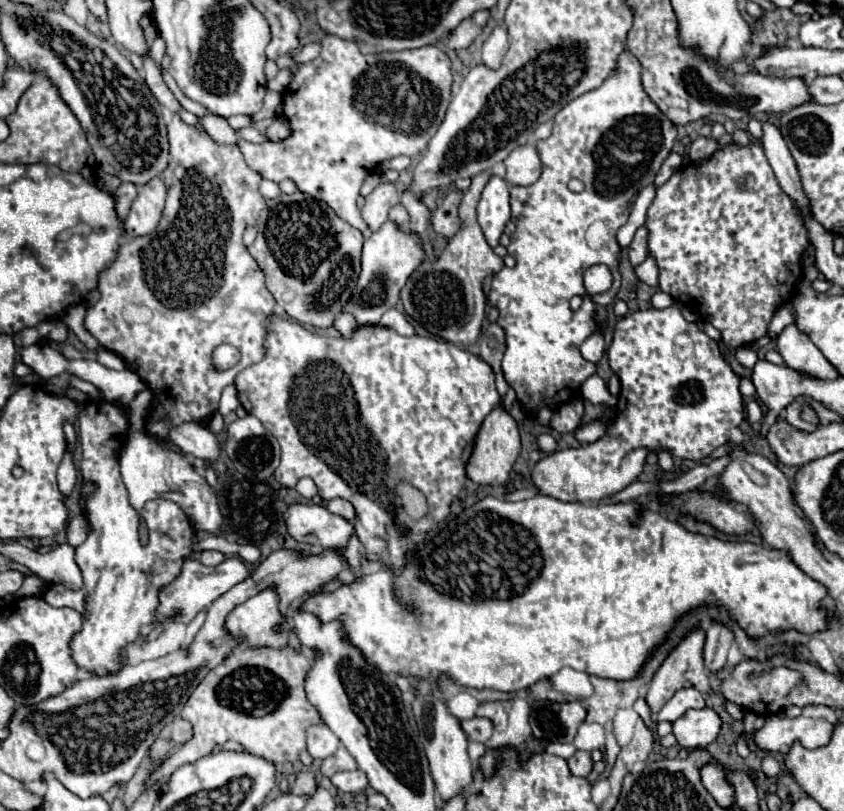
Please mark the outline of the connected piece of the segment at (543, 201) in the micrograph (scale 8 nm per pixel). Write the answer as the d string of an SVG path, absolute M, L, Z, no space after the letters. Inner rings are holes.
M628 48L618 56L616 70L604 84L584 96L578 96L570 104L566 104L554 118L552 136L536 142L536 150L542 162L542 176L532 186L516 186L510 188L510 206L512 206L512 222L516 224L516 232L510 236L508 254L514 256L514 268L502 268L494 280L488 294L488 300L496 304L500 310L498 324L506 332L506 350L502 358L502 372L506 382L516 390L520 404L536 414L542 408L556 410L564 402L580 396L580 386L586 378L596 374L596 364L588 362L580 354L580 344L584 338L574 334L564 334L568 326L572 326L572 296L586 296L586 288L582 282L584 270L594 264L604 264L612 272L612 286L608 292L594 294L592 302L596 306L608 306L620 288L620 272L618 272L618 256L620 246L616 242L616 232L628 220L632 204L642 188L650 186L660 170L662 162L668 158L672 144L676 140L676 126L660 112L660 108L648 98L640 82L640 62ZM578 178L584 182L584 192L574 194L568 190L568 182Z

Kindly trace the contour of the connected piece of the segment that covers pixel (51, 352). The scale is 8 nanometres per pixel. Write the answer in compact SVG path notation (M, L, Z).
M32 344L28 348L22 350L22 362L32 366L34 372L44 378L50 380L62 372L68 372L68 360L54 348L50 348L48 344Z

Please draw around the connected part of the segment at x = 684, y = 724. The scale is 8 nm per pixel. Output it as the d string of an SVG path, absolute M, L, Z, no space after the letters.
M712 708L688 710L674 722L672 734L676 736L676 742L686 750L706 748L716 740L720 724L720 716Z

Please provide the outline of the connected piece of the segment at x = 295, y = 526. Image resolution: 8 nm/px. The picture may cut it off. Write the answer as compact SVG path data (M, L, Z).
M290 504L284 512L288 534L306 544L344 550L354 526L318 504Z

